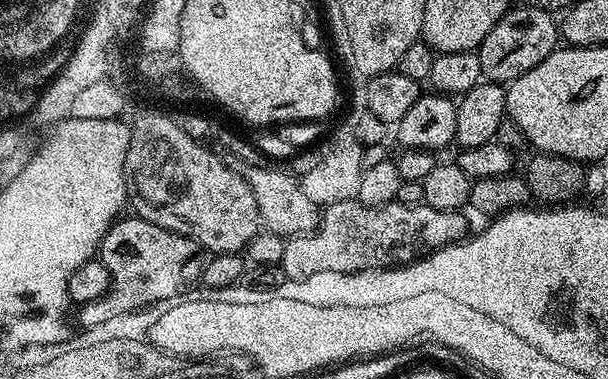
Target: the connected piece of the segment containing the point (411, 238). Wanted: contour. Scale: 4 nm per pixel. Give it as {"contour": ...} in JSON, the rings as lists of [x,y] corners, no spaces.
{"contour":[[[359,199],[336,201],[327,205],[319,217],[319,224],[311,232],[293,235],[285,243],[282,268],[288,280],[302,280],[320,271],[362,272],[376,269],[393,269],[397,266],[407,266],[417,260],[431,256],[440,248],[454,244],[469,235],[468,220],[463,211],[434,210],[429,204],[383,204],[375,208],[369,204],[361,204]]]}

